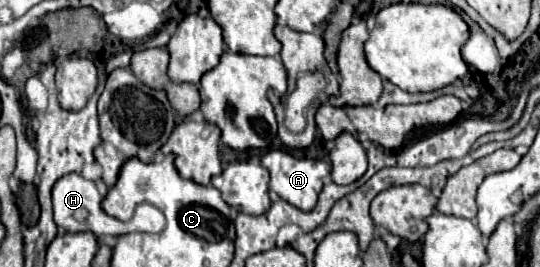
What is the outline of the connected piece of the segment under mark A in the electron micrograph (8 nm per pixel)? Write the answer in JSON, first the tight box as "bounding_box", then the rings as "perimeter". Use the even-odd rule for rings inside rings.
{"bounding_box":[261,150,331,212],"perimeter":[[[269,150],[263,158],[261,164],[269,170],[271,174],[271,182],[269,182],[269,190],[273,190],[275,194],[279,194],[279,198],[283,198],[285,202],[289,202],[291,206],[309,212],[315,208],[319,192],[323,188],[323,178],[329,176],[331,166],[323,160],[297,160],[291,154],[283,152],[283,150]]]}

